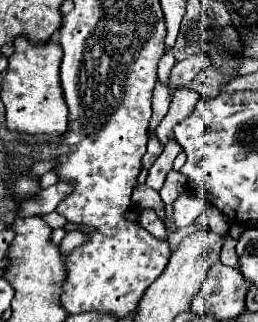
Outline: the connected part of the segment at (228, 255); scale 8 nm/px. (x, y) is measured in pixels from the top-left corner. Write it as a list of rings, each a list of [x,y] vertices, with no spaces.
[[[226,238],[226,240],[224,240],[224,246],[222,246],[222,254],[220,254],[220,260],[222,260],[224,264],[230,264],[230,266],[238,268],[238,258],[236,258],[234,246],[236,246],[236,240],[232,240],[232,238]]]

